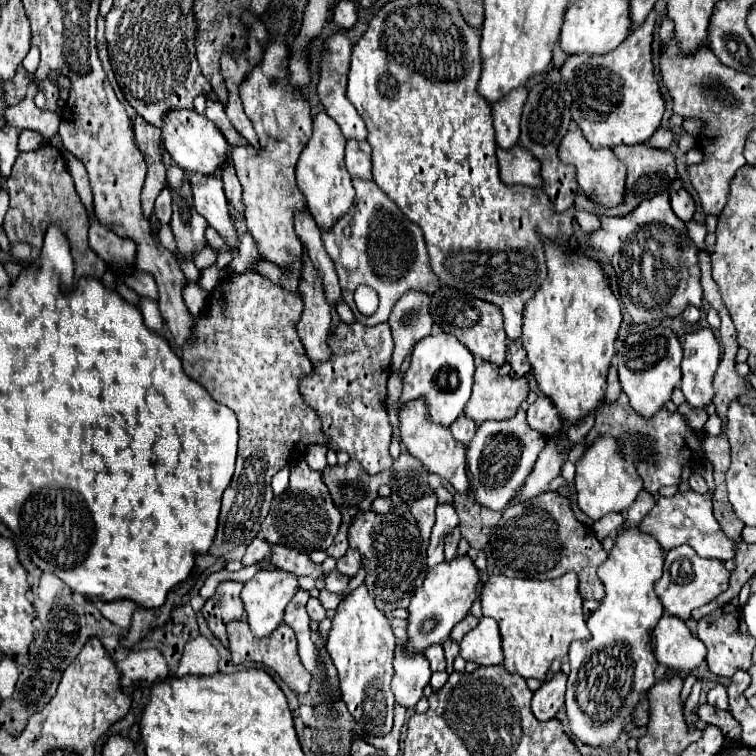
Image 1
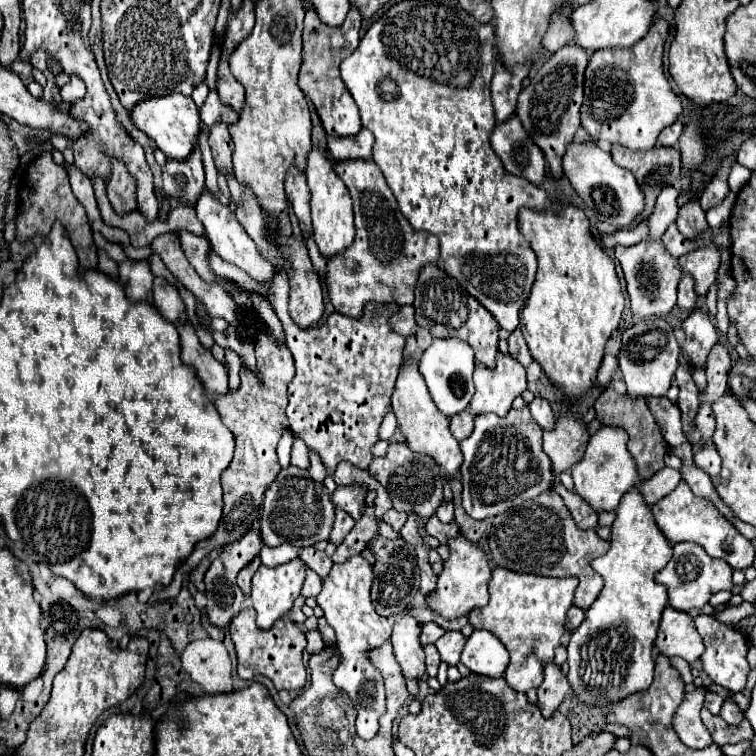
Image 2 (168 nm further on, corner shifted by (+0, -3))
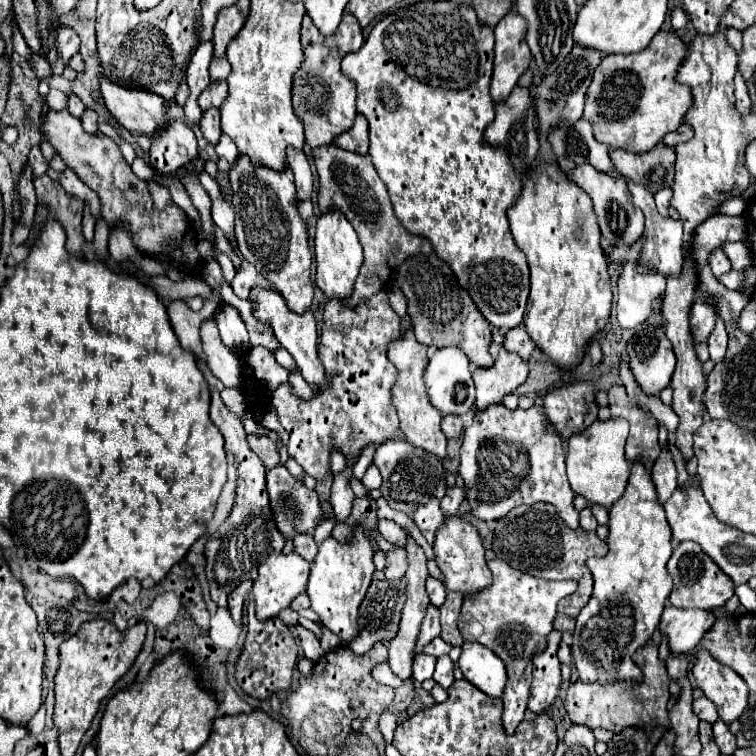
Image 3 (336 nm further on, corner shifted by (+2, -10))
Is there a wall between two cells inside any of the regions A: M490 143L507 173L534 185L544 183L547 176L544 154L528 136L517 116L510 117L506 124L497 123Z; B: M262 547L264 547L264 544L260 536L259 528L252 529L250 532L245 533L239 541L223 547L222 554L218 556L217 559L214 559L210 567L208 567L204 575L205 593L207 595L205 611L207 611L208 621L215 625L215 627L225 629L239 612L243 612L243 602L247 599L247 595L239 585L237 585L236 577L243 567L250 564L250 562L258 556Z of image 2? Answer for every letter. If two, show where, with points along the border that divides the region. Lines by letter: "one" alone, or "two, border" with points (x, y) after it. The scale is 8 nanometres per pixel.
A: one
B: one

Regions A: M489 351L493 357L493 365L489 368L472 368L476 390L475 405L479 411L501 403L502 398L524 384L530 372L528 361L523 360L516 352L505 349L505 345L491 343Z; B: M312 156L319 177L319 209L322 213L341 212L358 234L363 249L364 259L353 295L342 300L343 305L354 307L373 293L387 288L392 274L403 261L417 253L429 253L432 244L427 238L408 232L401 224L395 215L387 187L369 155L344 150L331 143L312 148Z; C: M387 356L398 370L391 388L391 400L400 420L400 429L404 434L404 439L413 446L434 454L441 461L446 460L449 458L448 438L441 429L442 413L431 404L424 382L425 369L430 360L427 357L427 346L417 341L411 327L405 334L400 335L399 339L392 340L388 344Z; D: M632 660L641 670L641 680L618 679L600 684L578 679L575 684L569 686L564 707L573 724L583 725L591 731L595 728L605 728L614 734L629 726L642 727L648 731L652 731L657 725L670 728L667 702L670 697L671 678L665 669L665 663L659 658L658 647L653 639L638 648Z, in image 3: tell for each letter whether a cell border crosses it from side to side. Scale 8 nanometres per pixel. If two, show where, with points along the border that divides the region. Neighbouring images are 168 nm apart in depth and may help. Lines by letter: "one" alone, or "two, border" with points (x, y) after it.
A: one
B: one
C: one
D: one

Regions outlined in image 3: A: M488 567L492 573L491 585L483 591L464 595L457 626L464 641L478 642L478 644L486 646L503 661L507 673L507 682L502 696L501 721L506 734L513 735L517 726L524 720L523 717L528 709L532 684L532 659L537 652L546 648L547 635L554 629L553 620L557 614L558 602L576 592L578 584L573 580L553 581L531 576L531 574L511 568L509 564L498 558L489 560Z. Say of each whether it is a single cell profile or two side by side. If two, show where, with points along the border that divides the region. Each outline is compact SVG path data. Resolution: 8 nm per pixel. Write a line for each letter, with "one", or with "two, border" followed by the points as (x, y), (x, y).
A: one

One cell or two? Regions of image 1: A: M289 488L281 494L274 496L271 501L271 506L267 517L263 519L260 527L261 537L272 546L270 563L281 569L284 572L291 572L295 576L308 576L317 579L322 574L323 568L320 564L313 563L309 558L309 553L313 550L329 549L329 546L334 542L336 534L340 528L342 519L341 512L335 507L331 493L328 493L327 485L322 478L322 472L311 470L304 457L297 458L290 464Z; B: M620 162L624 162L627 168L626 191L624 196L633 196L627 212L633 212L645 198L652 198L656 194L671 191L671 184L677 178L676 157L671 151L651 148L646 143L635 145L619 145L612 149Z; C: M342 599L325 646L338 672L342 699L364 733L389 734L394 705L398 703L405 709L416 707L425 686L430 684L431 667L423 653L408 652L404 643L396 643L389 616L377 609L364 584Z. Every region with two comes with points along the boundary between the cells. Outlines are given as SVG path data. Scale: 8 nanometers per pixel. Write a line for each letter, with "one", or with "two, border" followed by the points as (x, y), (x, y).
A: two, border (272, 547), (275, 544), (279, 544), (294, 550), (303, 551), (308, 555)
B: one
C: two, border (396, 643), (391, 663), (393, 672), (390, 679), (390, 690), (396, 702)

